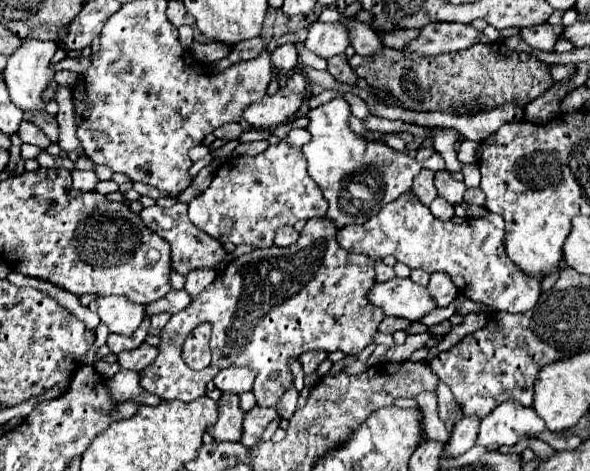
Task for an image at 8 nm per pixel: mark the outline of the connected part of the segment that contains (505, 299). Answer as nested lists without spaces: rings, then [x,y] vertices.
[[[408,191],[404,197],[398,197],[376,217],[366,221],[364,225],[346,225],[344,229],[338,231],[338,243],[342,249],[350,253],[362,253],[372,259],[384,259],[386,255],[396,257],[400,263],[408,265],[410,269],[424,269],[426,273],[446,273],[450,275],[452,283],[456,285],[458,293],[466,295],[474,303],[486,305],[490,311],[508,311],[508,313],[518,313],[518,311],[530,311],[540,293],[542,293],[542,277],[528,277],[526,273],[520,273],[516,265],[508,259],[504,253],[504,219],[496,213],[486,213],[480,219],[464,219],[462,223],[454,221],[440,221],[436,219],[426,205],[418,201],[418,197]]]

